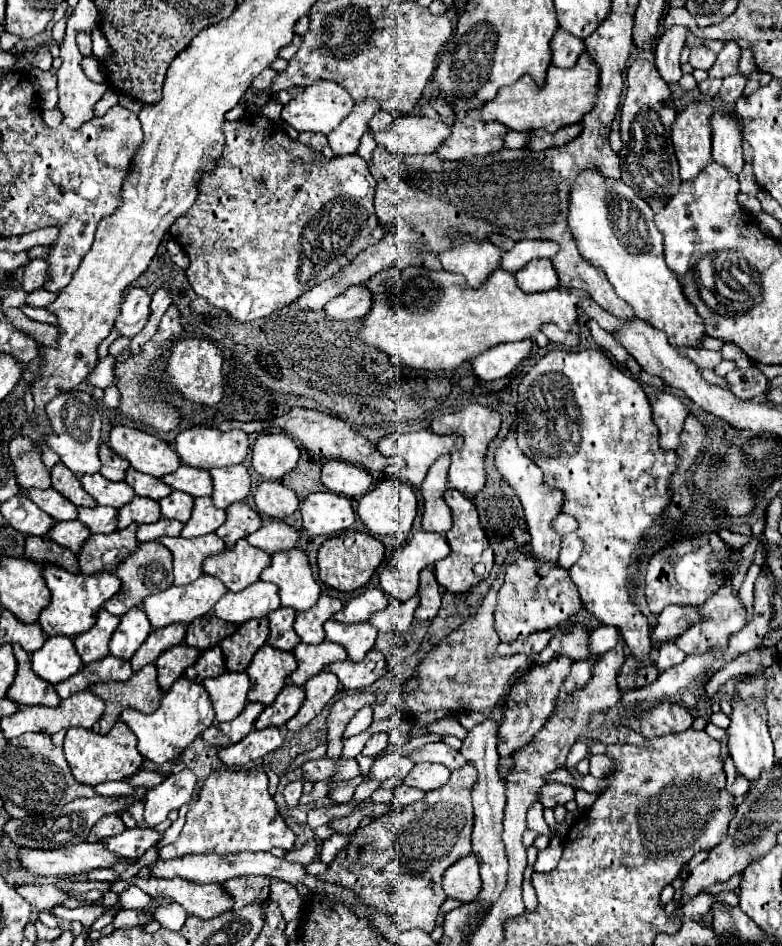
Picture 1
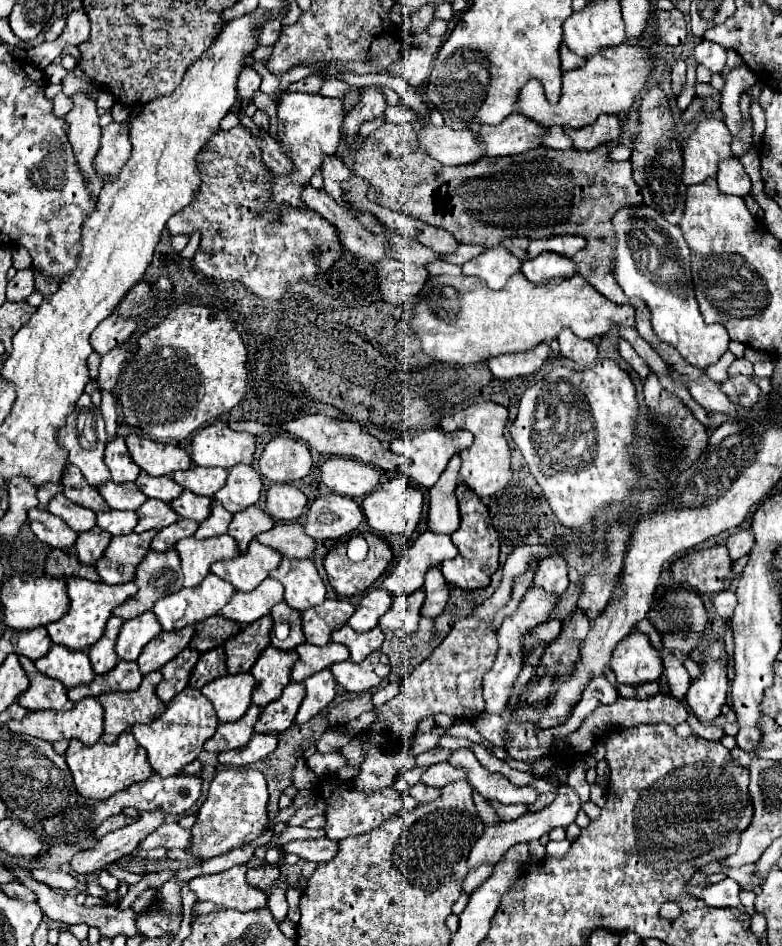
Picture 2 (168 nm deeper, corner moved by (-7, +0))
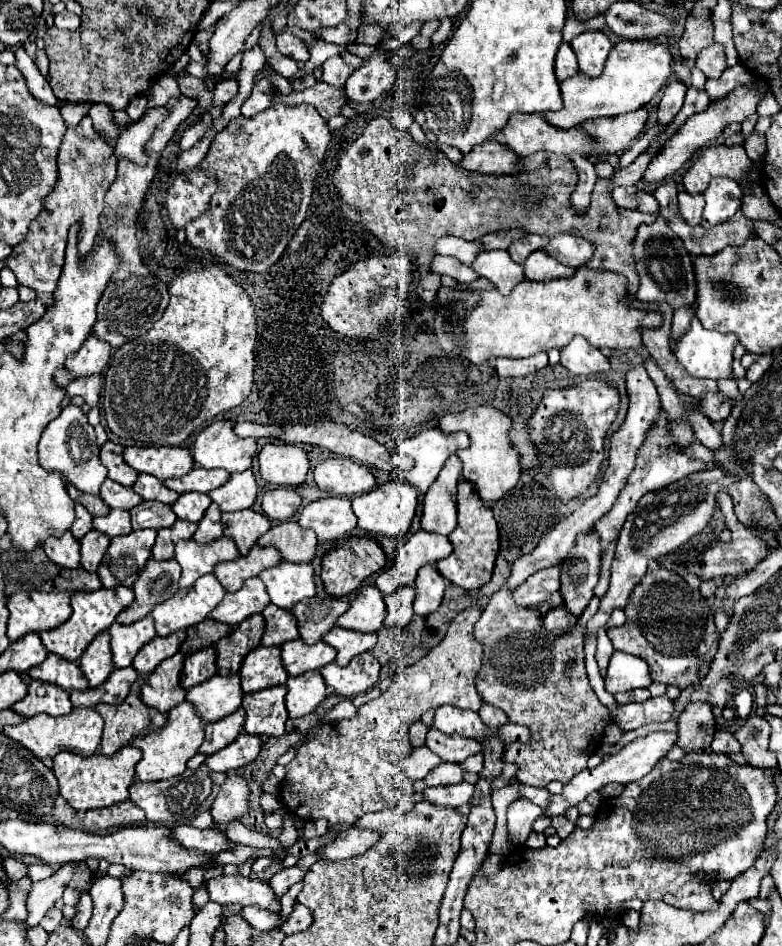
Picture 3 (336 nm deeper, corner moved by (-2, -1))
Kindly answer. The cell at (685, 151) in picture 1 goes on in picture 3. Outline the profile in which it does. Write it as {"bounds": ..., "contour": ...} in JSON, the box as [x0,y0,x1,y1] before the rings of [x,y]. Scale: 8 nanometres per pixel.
{"bounds":[682,145,750,193],"contour":[[[710,145],[700,151],[700,157],[686,171],[682,185],[688,193],[706,191],[712,177],[742,179],[750,167],[750,159],[742,145]]]}

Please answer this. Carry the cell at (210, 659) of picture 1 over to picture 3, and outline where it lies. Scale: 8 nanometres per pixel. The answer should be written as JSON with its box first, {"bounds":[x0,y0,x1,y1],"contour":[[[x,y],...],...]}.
{"bounds":[180,647,216,689],"contour":[[[206,647],[194,655],[186,657],[180,683],[184,689],[190,689],[194,685],[204,683],[206,679],[216,675],[216,651],[214,647]]]}

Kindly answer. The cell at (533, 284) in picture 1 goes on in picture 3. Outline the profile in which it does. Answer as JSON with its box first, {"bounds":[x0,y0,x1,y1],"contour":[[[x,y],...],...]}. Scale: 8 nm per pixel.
{"bounds":[524,251,574,281],"contour":[[[534,251],[526,263],[524,263],[524,275],[530,281],[550,281],[550,279],[560,279],[560,277],[570,277],[574,275],[574,267],[566,267],[554,257],[550,257],[546,251]]]}

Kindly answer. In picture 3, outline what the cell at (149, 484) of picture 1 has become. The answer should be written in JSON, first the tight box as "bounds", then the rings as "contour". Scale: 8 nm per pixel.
{"bounds":[132,473,178,501],"contour":[[[148,473],[138,475],[138,481],[132,485],[132,489],[138,495],[142,495],[144,499],[152,499],[152,501],[158,501],[158,499],[178,499],[176,491],[170,491],[160,479],[156,479],[154,475],[148,475]]]}

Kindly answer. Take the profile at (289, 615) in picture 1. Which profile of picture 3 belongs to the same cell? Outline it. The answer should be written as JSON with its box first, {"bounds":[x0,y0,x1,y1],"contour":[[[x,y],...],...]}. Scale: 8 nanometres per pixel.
{"bounds":[262,603,300,647],"contour":[[[270,603],[262,611],[262,615],[266,619],[266,633],[262,637],[262,645],[272,647],[272,645],[284,645],[288,641],[300,639],[296,619],[294,619],[294,615],[290,611],[280,609],[280,607]]]}

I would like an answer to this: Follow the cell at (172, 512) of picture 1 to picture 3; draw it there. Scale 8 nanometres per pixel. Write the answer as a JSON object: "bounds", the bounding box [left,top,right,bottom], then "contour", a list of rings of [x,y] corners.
{"bounds":[172,493,212,523],"contour":[[[182,493],[176,499],[176,503],[172,505],[172,509],[176,511],[178,519],[198,523],[210,503],[212,501],[210,501],[210,497],[206,493]]]}

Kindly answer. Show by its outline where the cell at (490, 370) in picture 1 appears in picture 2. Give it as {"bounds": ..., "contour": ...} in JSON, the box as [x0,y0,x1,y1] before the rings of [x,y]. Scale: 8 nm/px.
{"bounds":[489,344,551,380],"contour":[[[543,344],[527,354],[495,356],[489,360],[489,368],[495,378],[503,378],[503,380],[509,380],[515,376],[527,376],[527,374],[533,374],[535,370],[539,370],[543,366],[543,362],[549,358],[549,354],[551,354],[549,344]]]}

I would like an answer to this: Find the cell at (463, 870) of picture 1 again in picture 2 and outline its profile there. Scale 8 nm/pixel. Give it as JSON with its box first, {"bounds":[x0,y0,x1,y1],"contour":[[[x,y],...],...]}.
{"bounds":[467,786,581,870],"contour":[[[559,786],[557,790],[557,798],[551,802],[551,806],[539,810],[539,812],[527,812],[523,816],[519,816],[517,820],[511,820],[511,822],[497,822],[493,826],[485,826],[485,832],[479,836],[479,840],[473,844],[473,850],[469,854],[469,860],[467,860],[467,866],[469,870],[477,868],[479,864],[497,864],[503,854],[513,846],[513,844],[519,844],[519,842],[529,842],[529,840],[535,840],[535,838],[541,838],[543,834],[549,834],[553,828],[557,826],[563,826],[567,828],[571,822],[575,822],[577,818],[577,812],[581,808],[581,800],[577,796],[577,792],[571,788],[571,786]]]}

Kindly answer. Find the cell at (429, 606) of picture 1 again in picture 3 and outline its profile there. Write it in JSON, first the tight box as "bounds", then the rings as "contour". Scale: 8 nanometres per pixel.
{"bounds":[414,565,444,617],"contour":[[[424,565],[416,577],[414,613],[422,617],[434,613],[442,603],[442,595],[444,595],[444,577],[438,573],[436,567]]]}

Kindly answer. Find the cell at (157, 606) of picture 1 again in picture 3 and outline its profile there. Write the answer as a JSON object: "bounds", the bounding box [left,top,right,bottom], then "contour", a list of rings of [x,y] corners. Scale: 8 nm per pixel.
{"bounds":[152,575,224,637],"contour":[[[214,575],[200,577],[190,589],[180,589],[174,597],[158,603],[152,609],[156,633],[166,637],[178,629],[204,621],[224,593],[222,583]]]}

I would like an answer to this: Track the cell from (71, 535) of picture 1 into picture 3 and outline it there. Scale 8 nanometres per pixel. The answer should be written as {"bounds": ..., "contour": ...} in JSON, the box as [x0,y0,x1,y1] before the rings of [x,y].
{"bounds":[80,529,110,571],"contour":[[[92,529],[84,535],[84,539],[80,541],[80,553],[82,553],[82,559],[80,559],[80,567],[86,569],[86,571],[96,571],[106,549],[110,545],[110,539],[108,535]]]}

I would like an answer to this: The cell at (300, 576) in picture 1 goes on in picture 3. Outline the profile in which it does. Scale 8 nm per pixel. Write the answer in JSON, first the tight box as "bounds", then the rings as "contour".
{"bounds":[258,561,316,609],"contour":[[[282,561],[278,567],[264,569],[258,577],[264,581],[272,603],[282,609],[292,609],[298,601],[316,595],[314,569],[310,563],[294,565]]]}

